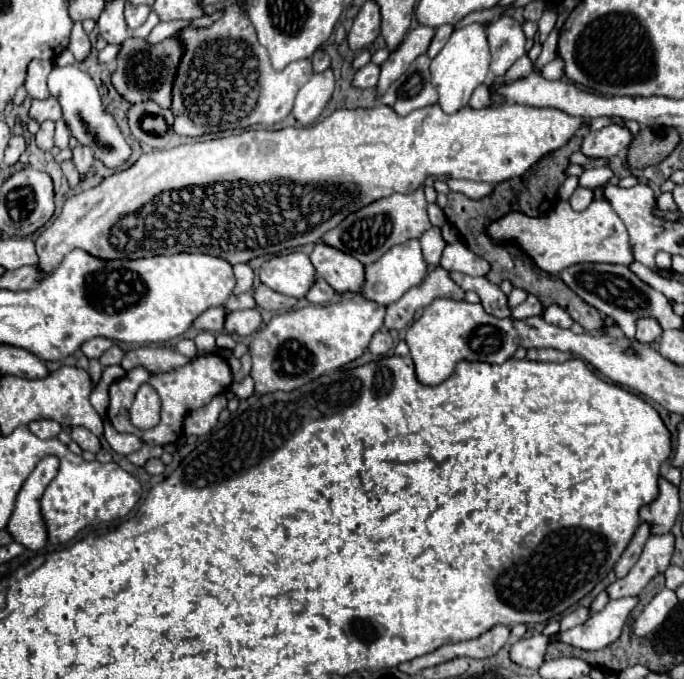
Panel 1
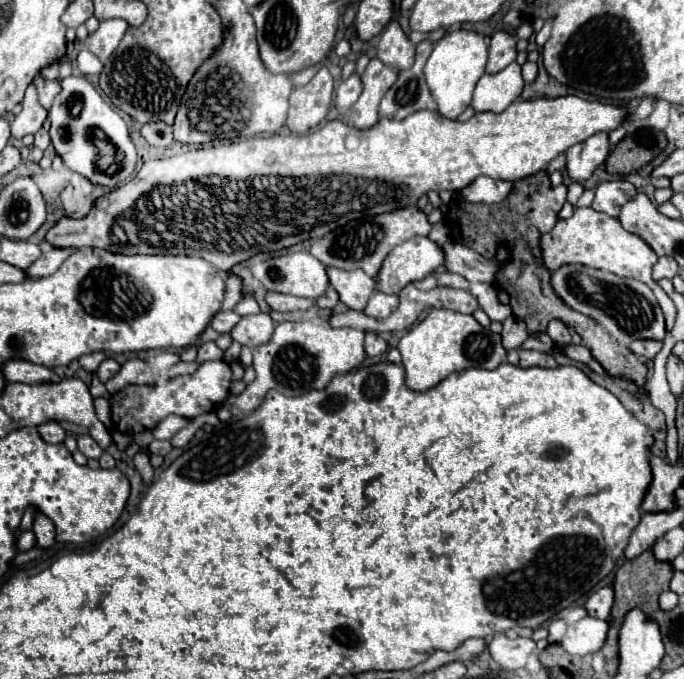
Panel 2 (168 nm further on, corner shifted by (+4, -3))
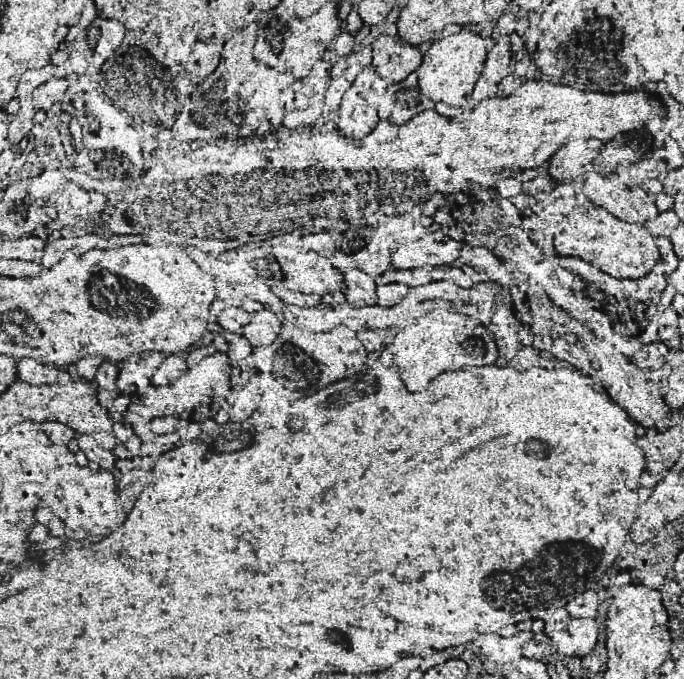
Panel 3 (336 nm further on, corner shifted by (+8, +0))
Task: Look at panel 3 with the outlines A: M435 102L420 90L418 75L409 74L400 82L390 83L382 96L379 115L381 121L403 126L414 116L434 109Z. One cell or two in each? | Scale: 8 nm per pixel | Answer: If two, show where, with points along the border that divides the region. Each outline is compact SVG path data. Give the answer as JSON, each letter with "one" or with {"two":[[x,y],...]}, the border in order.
{"A":"one"}

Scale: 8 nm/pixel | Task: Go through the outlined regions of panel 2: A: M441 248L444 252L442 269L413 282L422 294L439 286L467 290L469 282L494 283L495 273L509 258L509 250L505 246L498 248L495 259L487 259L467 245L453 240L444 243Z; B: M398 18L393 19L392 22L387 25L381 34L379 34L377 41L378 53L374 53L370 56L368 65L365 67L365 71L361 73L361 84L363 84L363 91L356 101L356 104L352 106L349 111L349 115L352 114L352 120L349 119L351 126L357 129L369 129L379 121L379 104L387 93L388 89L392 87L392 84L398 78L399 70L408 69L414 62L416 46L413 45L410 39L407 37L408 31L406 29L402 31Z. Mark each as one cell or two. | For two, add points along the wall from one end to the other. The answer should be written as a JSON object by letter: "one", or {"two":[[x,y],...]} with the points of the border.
{"A":{"two":[[442,269],[460,274],[468,282]]},"B":{"two":[[372,56],[379,58],[389,66],[394,66],[398,70]]}}

